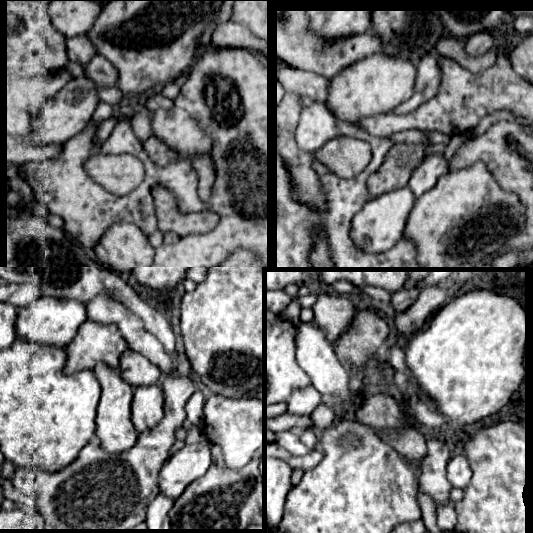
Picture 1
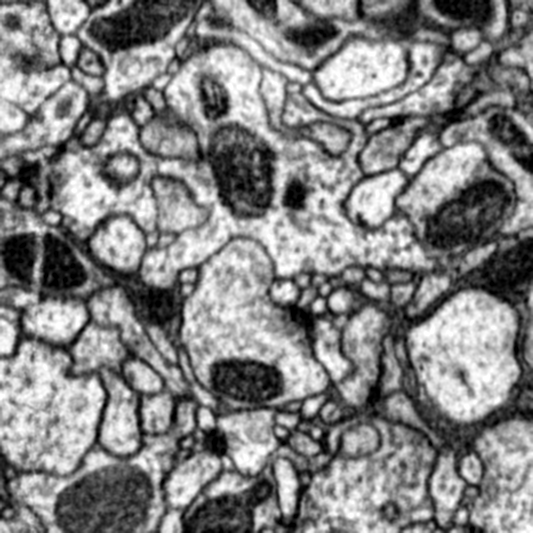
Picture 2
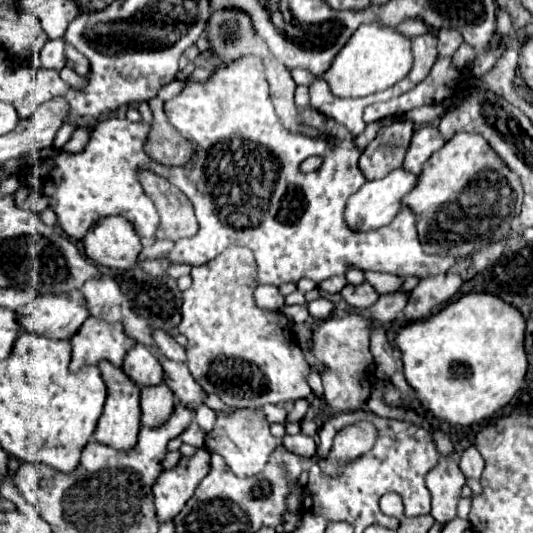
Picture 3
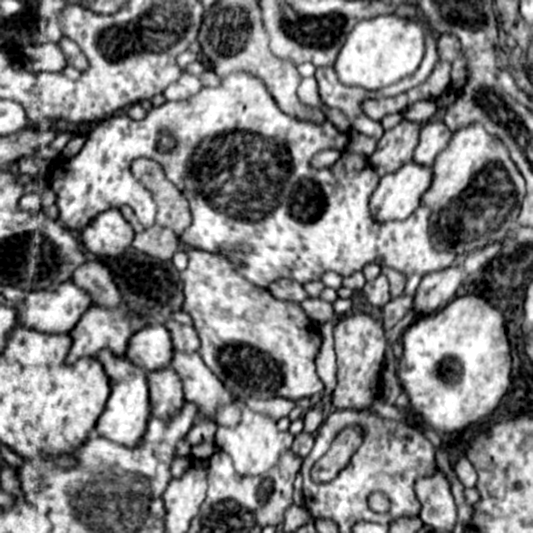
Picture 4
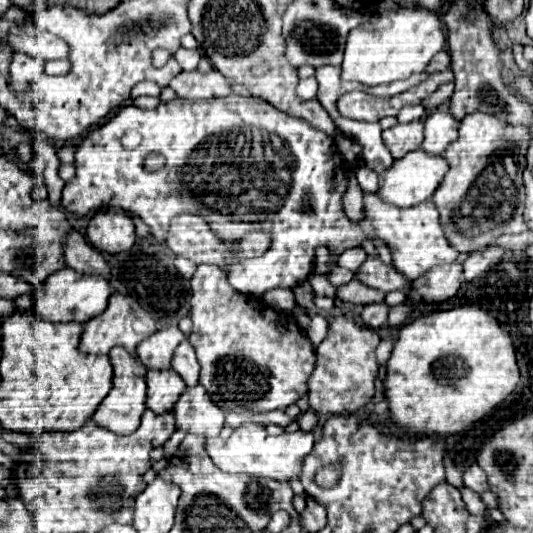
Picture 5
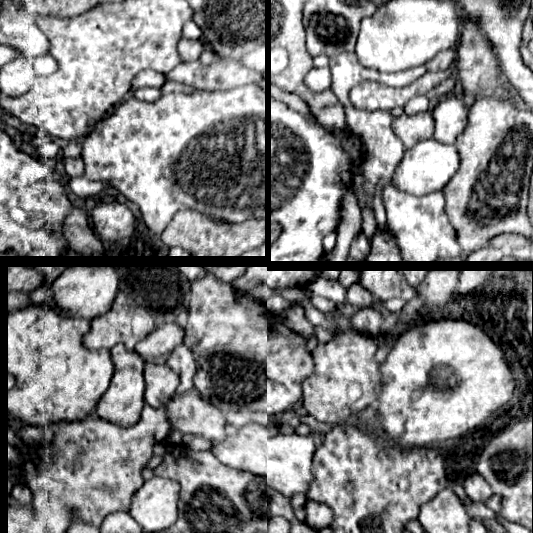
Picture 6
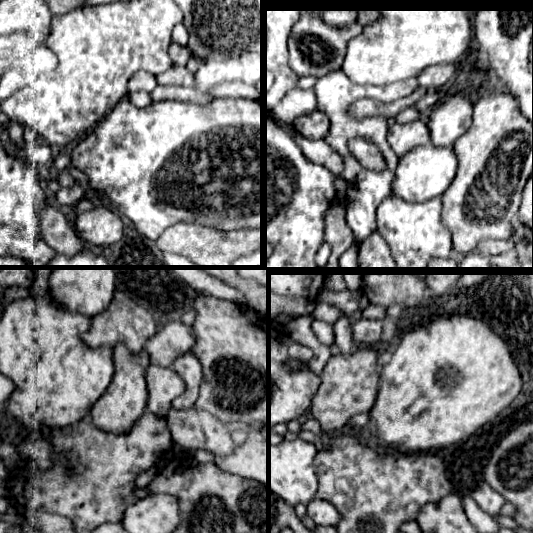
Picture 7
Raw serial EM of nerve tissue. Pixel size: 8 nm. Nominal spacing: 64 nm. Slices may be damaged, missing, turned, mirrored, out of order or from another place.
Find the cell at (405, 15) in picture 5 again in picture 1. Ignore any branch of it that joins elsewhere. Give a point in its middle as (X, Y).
(373, 87)

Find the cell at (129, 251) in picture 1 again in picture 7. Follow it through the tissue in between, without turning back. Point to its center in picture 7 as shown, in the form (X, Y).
(99, 226)

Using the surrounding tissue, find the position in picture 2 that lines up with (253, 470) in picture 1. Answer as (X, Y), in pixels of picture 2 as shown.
(265, 477)

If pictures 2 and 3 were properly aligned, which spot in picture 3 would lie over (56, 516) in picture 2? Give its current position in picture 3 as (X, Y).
(58, 512)

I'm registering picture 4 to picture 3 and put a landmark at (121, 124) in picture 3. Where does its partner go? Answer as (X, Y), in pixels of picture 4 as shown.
(121, 123)

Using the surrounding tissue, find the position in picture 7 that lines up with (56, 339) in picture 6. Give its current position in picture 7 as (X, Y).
(53, 339)

